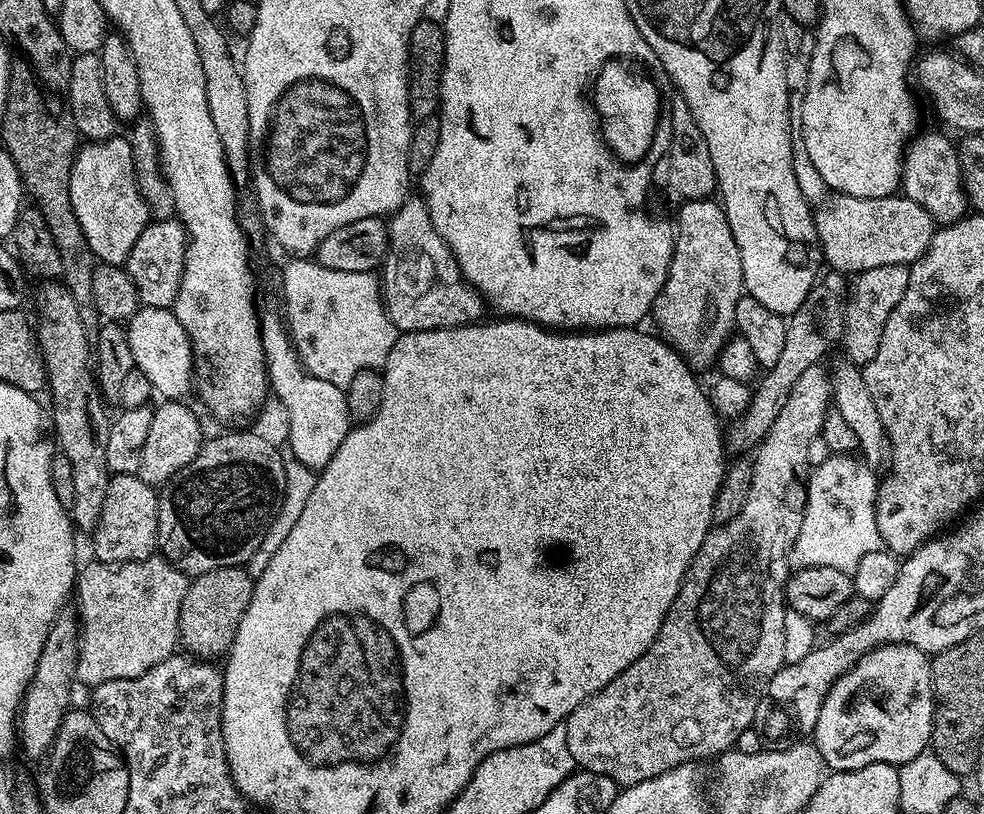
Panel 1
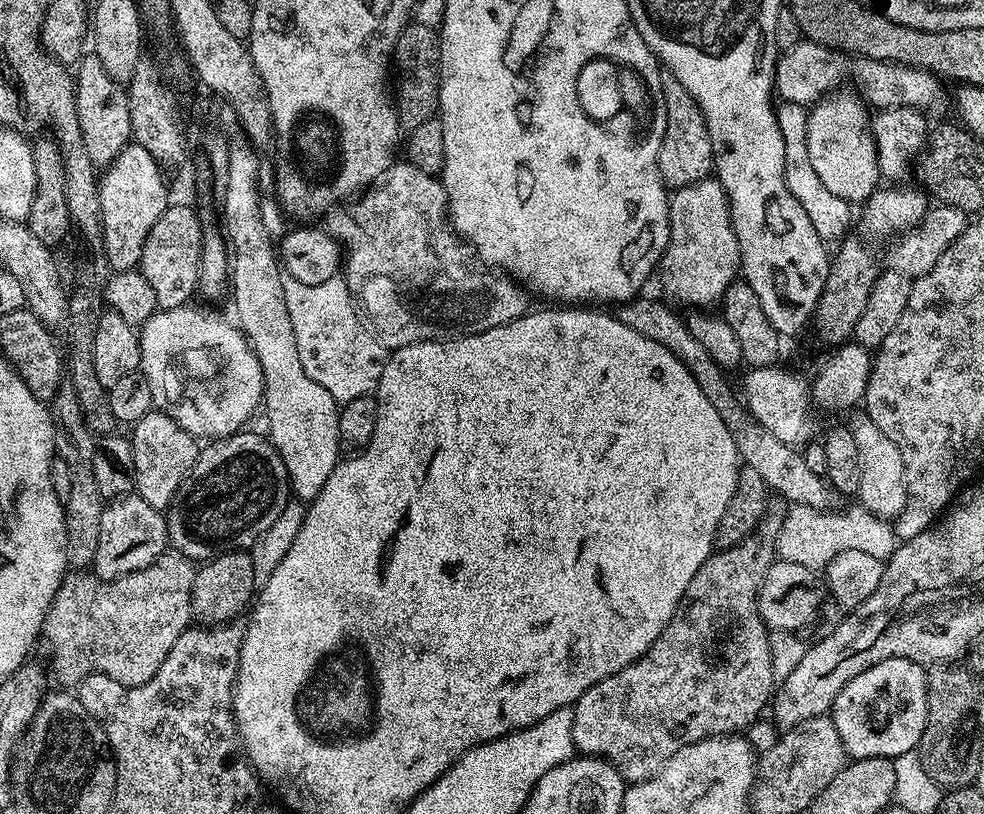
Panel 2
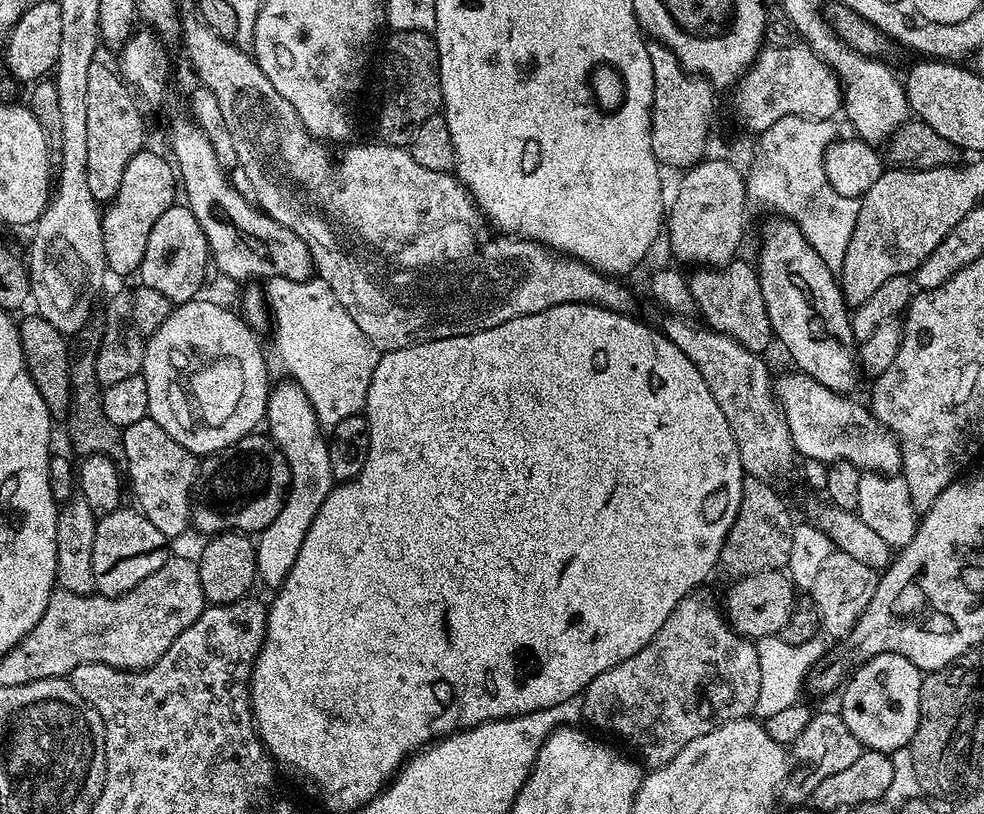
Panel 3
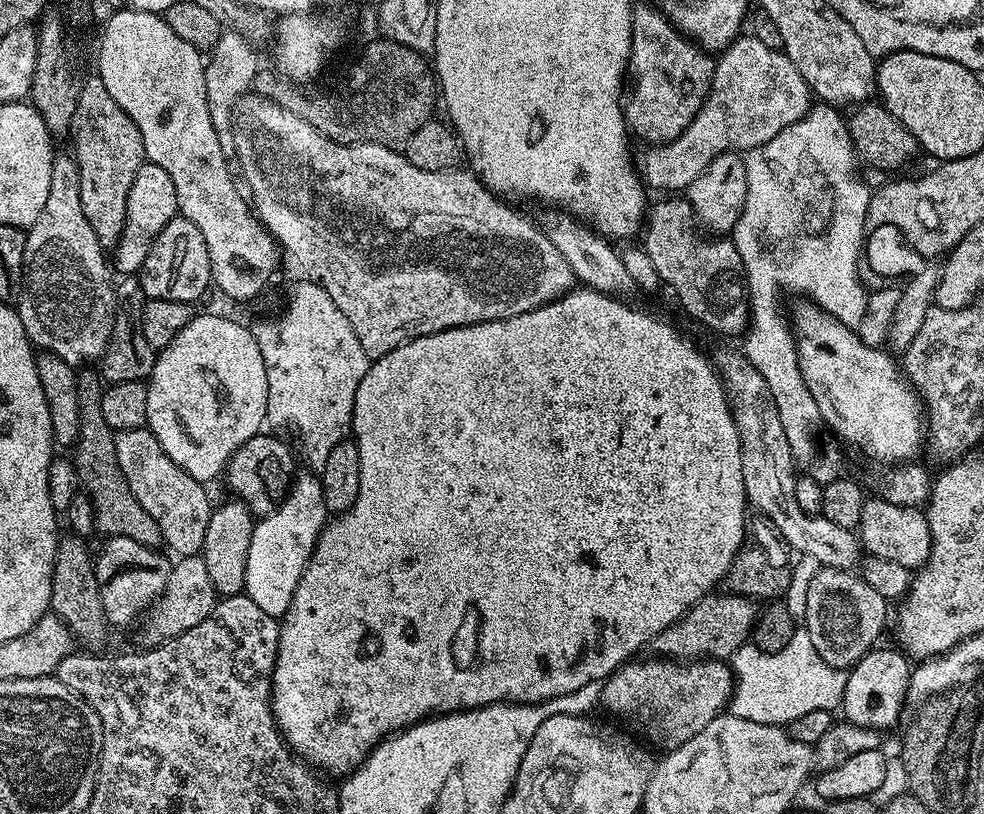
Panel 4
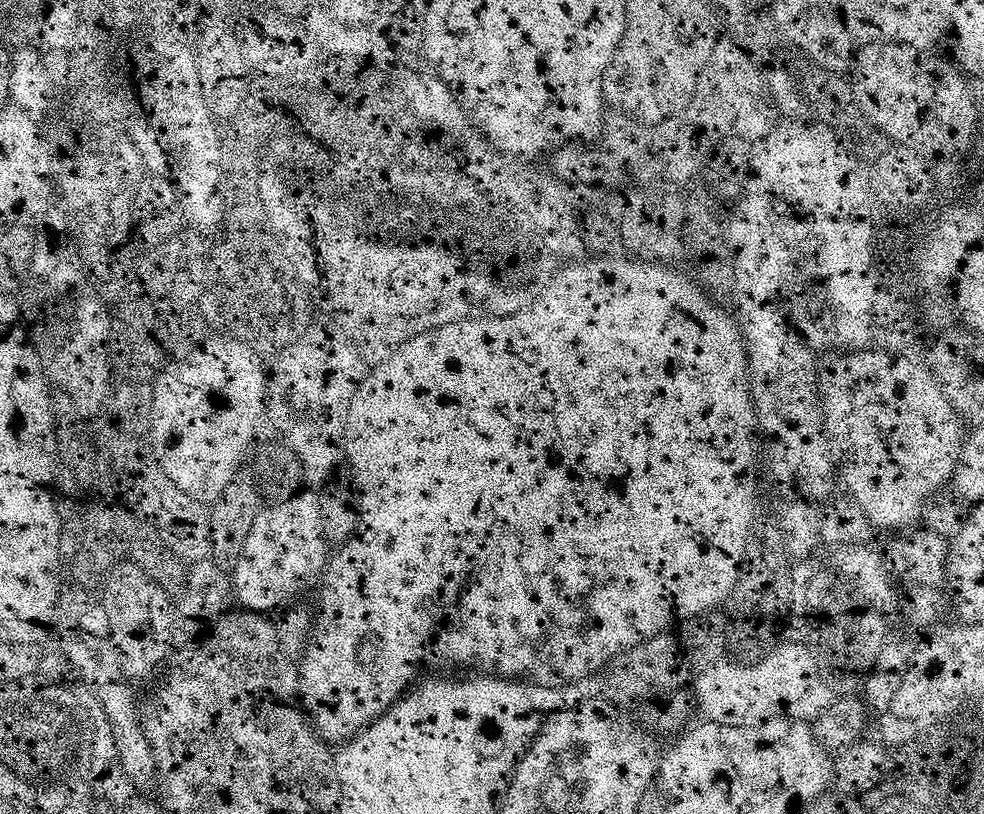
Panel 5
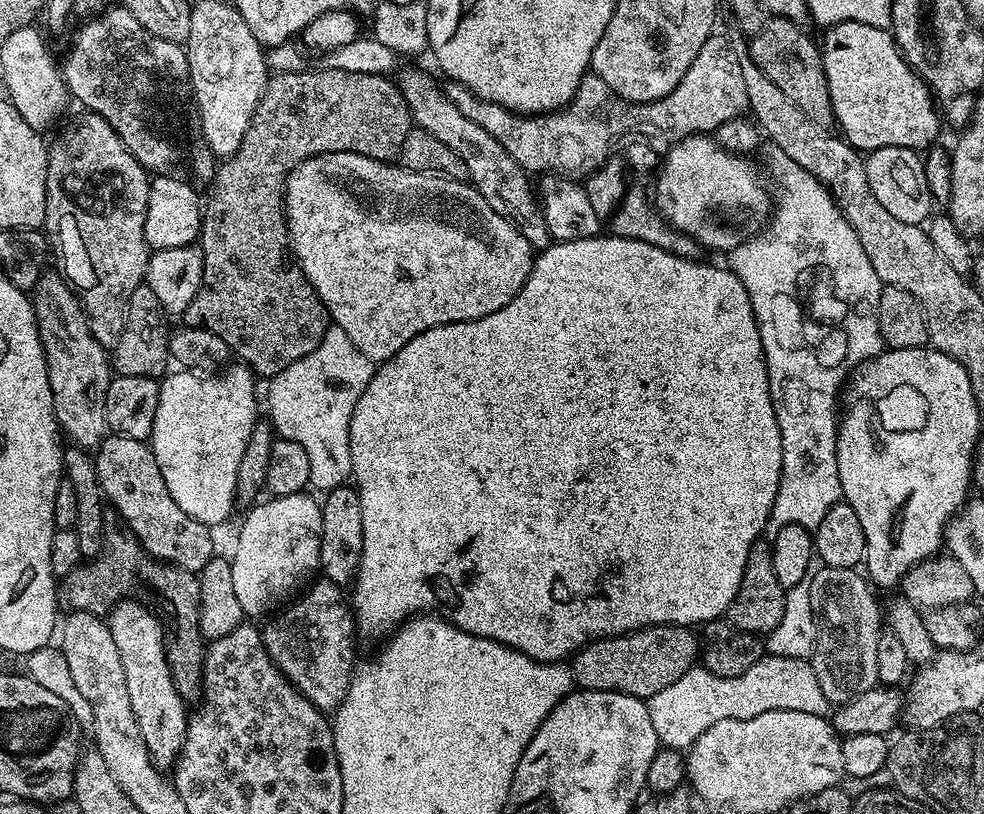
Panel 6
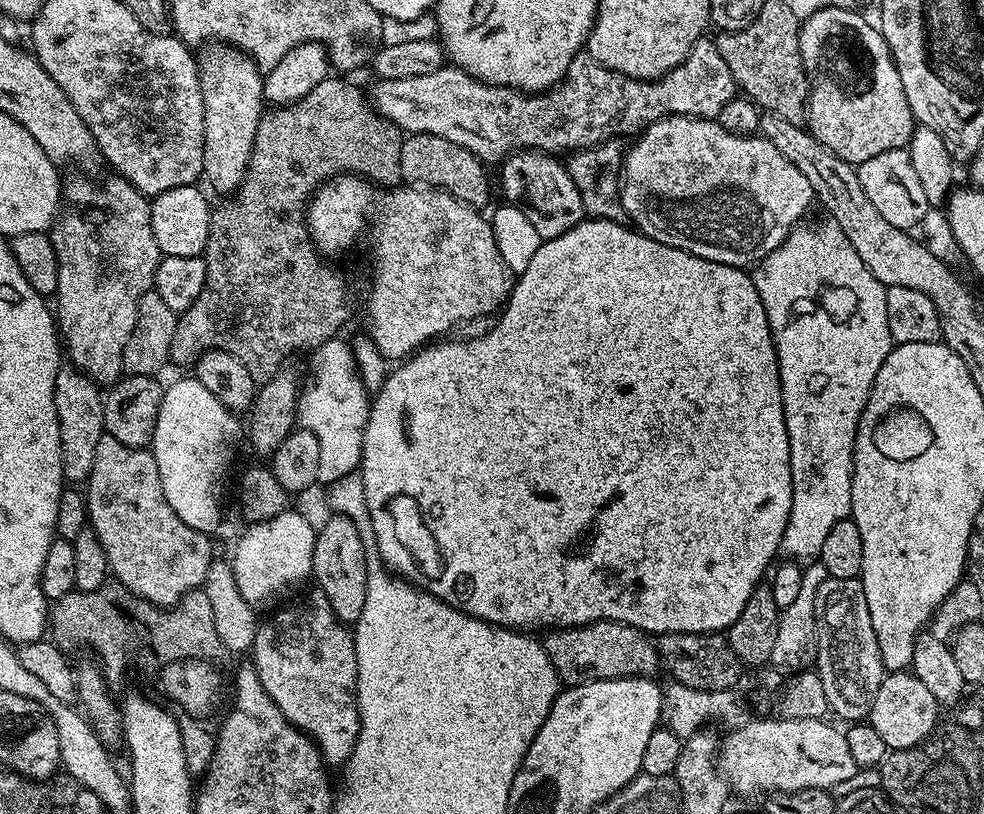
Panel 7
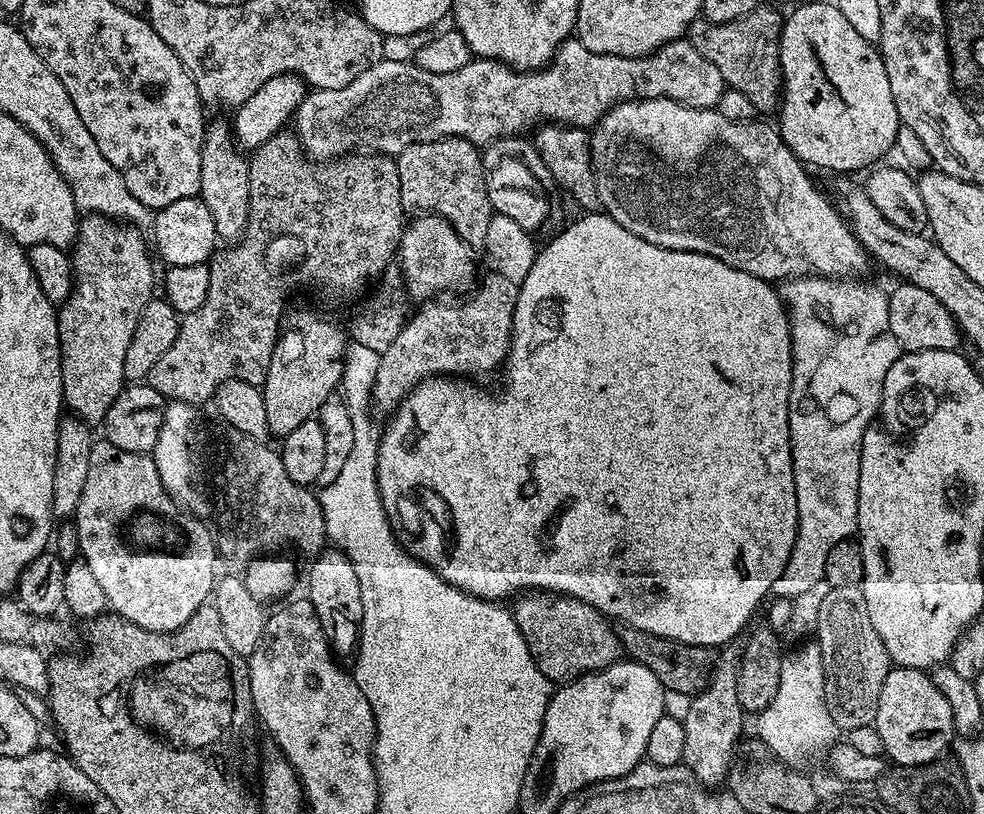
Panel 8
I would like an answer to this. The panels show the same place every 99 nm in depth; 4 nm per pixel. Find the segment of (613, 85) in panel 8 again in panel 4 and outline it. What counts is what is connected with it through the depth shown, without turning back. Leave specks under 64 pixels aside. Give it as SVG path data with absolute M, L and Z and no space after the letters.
M741 34L723 52L719 53L708 97L704 99L704 104L690 122L690 126L686 126L686 130L669 144L653 144L645 147L643 149L645 152L638 156L641 181L649 189L657 188L660 194L683 193L692 185L694 178L698 178L698 174L702 174L706 166L714 162L714 158L718 158L724 152L743 153L745 150L770 142L774 134L786 130L786 126L802 119L813 104L814 97L806 78L798 74L794 62L790 62L790 58L784 51L762 46L758 38L750 34Z

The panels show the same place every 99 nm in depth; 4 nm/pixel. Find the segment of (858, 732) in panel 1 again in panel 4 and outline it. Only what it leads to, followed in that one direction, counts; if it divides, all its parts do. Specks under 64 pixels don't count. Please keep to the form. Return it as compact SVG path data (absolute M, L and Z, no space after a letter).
M900 650L880 651L867 652L848 672L842 705L843 719L847 723L857 724L863 728L885 730L884 728L894 727L899 722L904 708L906 709L908 683L912 677L909 657Z

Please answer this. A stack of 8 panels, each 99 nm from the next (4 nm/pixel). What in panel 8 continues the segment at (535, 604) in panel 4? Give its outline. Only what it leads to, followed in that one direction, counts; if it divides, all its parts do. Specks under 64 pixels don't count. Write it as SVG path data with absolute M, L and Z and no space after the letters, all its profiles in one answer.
M584 214L581 220L576 220L569 228L562 229L545 248L541 247L536 253L529 274L518 286L520 293L514 306L512 341L508 347L508 358L502 365L505 372L504 385L501 386L500 392L487 392L484 388L475 388L472 385L475 383L463 382L458 378L433 377L416 385L387 417L388 425L385 427L383 425L376 459L376 473L378 474L376 485L380 491L382 506L386 510L390 526L396 533L397 540L403 544L404 550L416 560L424 563L427 568L434 569L447 584L466 594L497 602L507 601L507 596L512 598L529 590L573 596L597 608L604 617L611 618L613 621L621 620L618 621L621 625L649 631L650 634L672 639L676 643L690 643L694 646L716 650L721 646L731 645L736 640L735 636L749 627L748 619L755 614L756 607L760 603L761 605L765 603L764 595L767 597L771 593L774 582L778 582L782 570L786 570L790 550L794 550L794 538L798 530L798 498L794 486L790 418L788 417L792 389L792 335L790 334L792 323L788 321L788 310L784 307L781 293L777 289L775 292L772 289L775 287L769 281L758 278L754 274L746 274L746 270L738 270L713 256L654 246L654 242L646 242L638 238L638 234L630 234L626 226L618 226L618 222L614 222L614 218L610 218L607 214L592 215L596 214Z

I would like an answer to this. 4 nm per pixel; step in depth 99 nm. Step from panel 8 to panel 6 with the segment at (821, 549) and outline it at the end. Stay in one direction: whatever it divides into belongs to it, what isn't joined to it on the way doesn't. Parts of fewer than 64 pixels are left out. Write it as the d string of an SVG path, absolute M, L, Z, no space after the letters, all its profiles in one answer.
M773 147L772 153L768 156L768 172L772 175L772 180L776 183L776 192L774 188L774 211L771 213L770 219L757 236L751 236L746 242L742 242L739 246L727 253L726 264L731 268L732 273L742 282L742 286L746 286L746 294L750 294L750 306L754 310L754 318L758 322L758 330L762 338L762 346L764 347L764 357L766 358L766 366L768 367L768 381L770 382L770 398L774 402L774 414L778 418L778 430L782 434L782 470L780 471L780 485L778 486L778 494L774 498L774 506L768 515L768 528L775 530L786 526L787 524L797 524L809 530L815 530L818 522L822 522L822 518L826 518L826 514L830 510L830 506L841 503L842 493L840 490L840 479L838 478L838 458L836 457L836 430L838 427L838 409L842 404L842 385L851 377L853 371L860 367L865 360L873 360L875 356L880 355L885 351L886 345L884 339L880 337L880 319L878 318L878 302L880 301L881 282L878 274L874 274L874 266L870 266L870 258L866 258L866 250L862 248L862 242L858 242L858 234L854 234L854 226L850 226L850 222L842 214L842 210L836 204L836 199L833 198L832 193L818 178L814 178L814 174L810 174L802 166L798 166L798 162L794 162L784 153L781 148Z

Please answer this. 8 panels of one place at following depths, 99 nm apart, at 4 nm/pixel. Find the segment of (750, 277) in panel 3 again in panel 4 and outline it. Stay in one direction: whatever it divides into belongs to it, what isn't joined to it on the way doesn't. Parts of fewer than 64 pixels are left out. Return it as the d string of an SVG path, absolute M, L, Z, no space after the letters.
M660 198L653 208L651 205L642 228L643 250L654 262L661 285L680 299L686 315L724 336L743 337L750 323L750 301L742 258L731 239L717 238L697 228L687 198Z

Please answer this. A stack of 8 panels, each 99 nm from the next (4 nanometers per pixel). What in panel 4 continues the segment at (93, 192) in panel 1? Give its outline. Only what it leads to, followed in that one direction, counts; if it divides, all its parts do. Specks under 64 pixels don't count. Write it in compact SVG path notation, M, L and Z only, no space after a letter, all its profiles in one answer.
M145 162L134 178L134 186L130 186L130 198L126 198L126 222L120 240L114 249L115 271L120 274L139 273L141 266L146 262L146 254L150 254L150 246L154 246L154 242L166 226L166 222L170 222L177 215L178 194L174 194L174 182L170 178L170 174L166 174L166 170L162 170L162 166Z

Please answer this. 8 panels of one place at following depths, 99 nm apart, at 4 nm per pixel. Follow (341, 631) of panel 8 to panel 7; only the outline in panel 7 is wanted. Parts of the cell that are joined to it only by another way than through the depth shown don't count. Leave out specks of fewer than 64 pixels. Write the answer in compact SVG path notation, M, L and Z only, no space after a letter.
M339 514L329 517L316 533L312 576L315 587L330 602L330 610L334 610L344 624L352 626L362 614L362 606L366 606L366 554L355 522Z

